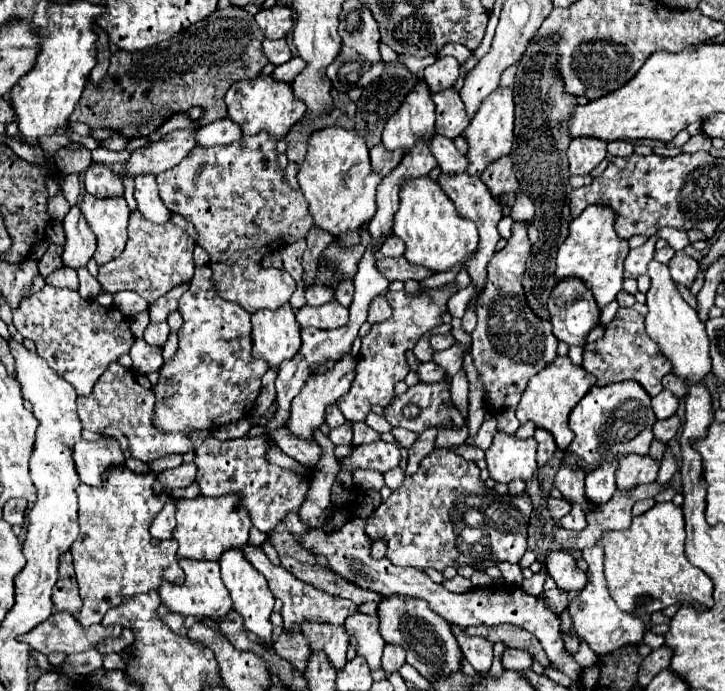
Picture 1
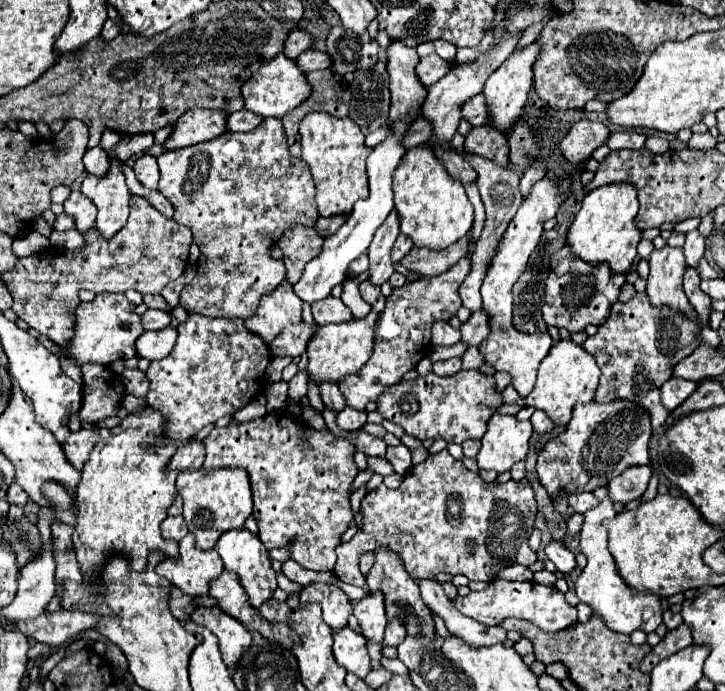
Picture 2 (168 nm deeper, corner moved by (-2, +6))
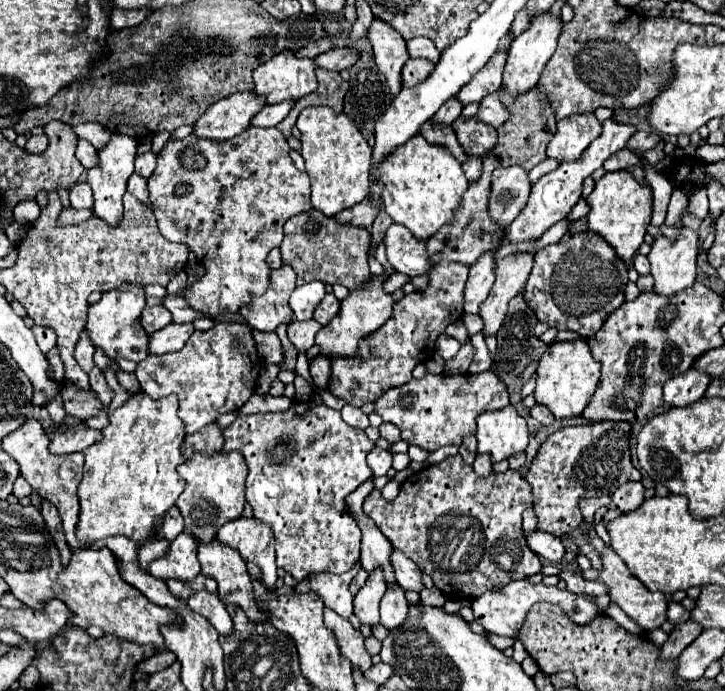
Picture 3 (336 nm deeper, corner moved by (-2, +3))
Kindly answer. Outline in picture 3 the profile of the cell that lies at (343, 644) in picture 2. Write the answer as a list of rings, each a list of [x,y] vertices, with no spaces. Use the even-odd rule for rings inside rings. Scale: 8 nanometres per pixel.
[[[324,608],[324,622],[336,634],[342,656],[346,656],[354,666],[358,666],[362,672],[366,672],[372,666],[372,662],[370,662],[370,654],[364,648],[364,636],[360,634],[360,630],[356,630],[350,624],[350,620],[338,616],[330,608]]]

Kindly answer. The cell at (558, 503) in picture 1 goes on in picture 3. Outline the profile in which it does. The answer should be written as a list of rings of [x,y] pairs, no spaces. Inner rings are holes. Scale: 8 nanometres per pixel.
[[[609,496],[594,497],[594,498],[583,498],[580,502],[580,510],[582,510],[582,516],[588,524],[592,524],[592,518],[594,518],[594,512],[602,506],[608,506],[611,502]]]

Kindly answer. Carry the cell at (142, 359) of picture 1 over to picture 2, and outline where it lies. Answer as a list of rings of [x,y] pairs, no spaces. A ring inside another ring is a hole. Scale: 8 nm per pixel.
[[[172,327],[160,331],[144,331],[136,341],[138,357],[148,361],[164,359],[172,351],[174,343],[176,343],[176,329]]]

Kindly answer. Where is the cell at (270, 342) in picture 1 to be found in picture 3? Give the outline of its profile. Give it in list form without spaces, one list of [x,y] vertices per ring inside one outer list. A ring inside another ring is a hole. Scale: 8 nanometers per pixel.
[[[290,264],[278,270],[270,270],[270,284],[262,296],[254,296],[240,314],[252,328],[262,332],[274,332],[282,322],[290,322],[290,292],[296,288],[296,274]]]

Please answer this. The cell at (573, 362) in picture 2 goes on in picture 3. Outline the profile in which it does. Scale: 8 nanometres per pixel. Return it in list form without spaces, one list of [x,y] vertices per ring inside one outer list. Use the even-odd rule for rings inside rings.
[[[576,338],[570,342],[558,342],[548,346],[538,362],[538,382],[536,382],[536,402],[550,408],[556,420],[580,416],[582,408],[590,402],[590,396],[600,380],[600,362],[594,360],[588,340]]]

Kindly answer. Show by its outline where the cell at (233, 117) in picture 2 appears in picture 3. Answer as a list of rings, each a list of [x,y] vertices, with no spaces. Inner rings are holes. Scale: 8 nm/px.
[[[284,100],[284,102],[280,102],[280,104],[270,104],[270,106],[266,106],[266,108],[260,112],[260,116],[254,118],[254,126],[276,126],[278,122],[282,122],[282,120],[290,114],[290,110],[292,110],[294,104],[296,104],[294,100]]]

